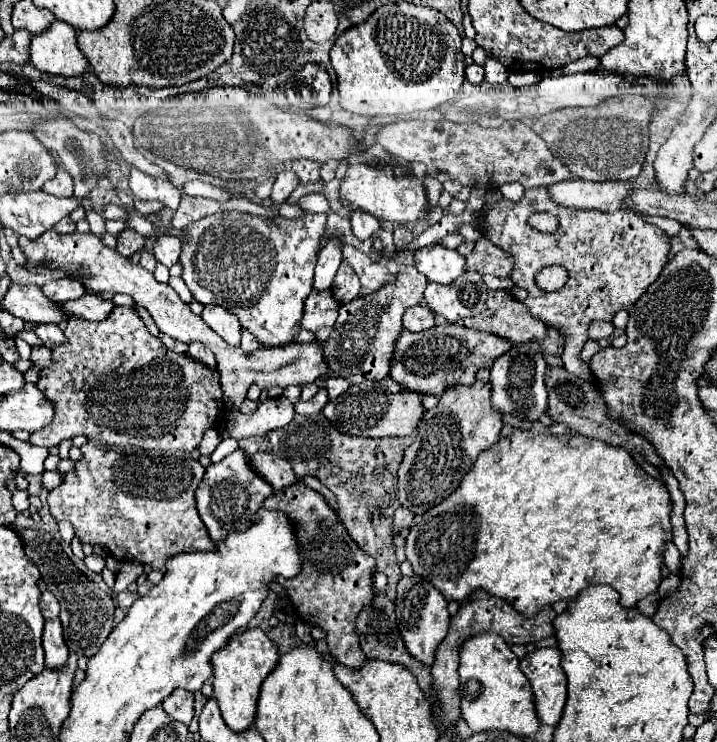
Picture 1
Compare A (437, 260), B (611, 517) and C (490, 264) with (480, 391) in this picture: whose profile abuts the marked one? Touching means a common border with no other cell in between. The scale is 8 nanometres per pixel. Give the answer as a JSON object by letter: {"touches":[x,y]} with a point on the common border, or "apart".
{"A":"apart","B":{"touches":[460,481]},"C":"apart"}

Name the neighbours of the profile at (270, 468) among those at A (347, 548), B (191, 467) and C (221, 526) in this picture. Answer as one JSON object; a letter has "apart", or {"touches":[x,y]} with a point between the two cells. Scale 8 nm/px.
{"A":{"touches":[286,487]},"B":"apart","C":{"touches":[259,474]}}

